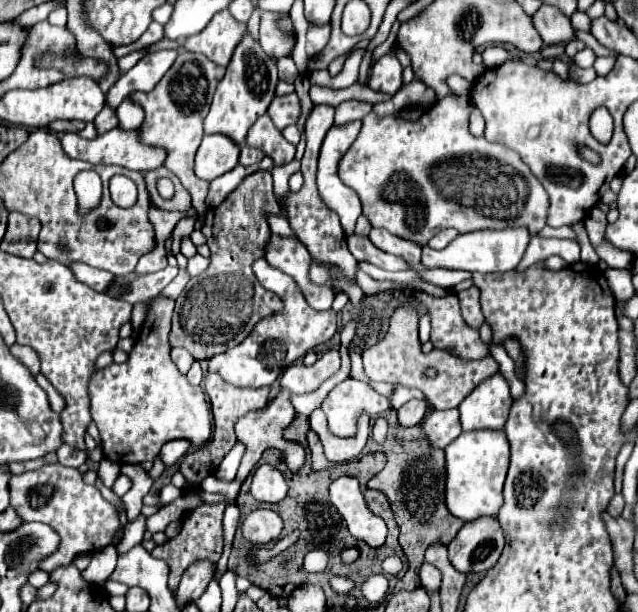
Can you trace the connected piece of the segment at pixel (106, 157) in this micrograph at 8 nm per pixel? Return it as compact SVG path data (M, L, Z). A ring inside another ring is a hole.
M117 127L111 129L109 133L99 135L93 141L81 139L77 135L65 135L61 139L61 145L63 145L63 151L71 159L81 159L91 165L121 165L121 167L127 167L127 169L139 171L139 173L153 171L153 169L161 167L165 161L165 153L161 153L161 149L153 149L153 147L141 145L141 141L137 141L137 131L121 131Z

